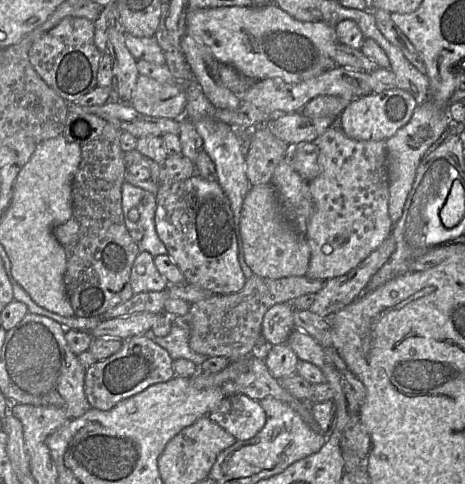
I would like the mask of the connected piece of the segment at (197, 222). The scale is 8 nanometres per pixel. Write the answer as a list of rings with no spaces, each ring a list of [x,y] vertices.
[[[195,173],[186,180],[172,184],[159,183],[155,194],[155,229],[167,249],[167,255],[183,273],[187,284],[211,291],[213,294],[233,294],[244,287],[247,279],[238,260],[238,242],[230,201],[217,181]]]

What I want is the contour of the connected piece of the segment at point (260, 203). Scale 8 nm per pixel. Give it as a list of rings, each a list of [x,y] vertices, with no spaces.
[[[270,183],[251,187],[243,203],[240,226],[245,262],[255,275],[270,279],[306,275],[311,258],[309,243],[282,217]]]

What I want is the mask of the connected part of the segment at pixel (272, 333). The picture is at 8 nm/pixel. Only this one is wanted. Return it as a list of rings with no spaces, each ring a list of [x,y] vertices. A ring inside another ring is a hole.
[[[279,303],[268,309],[263,317],[262,339],[268,346],[286,344],[294,329],[292,303]]]

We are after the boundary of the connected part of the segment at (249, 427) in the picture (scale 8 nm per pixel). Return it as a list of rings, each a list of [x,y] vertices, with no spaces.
[[[244,394],[226,396],[208,416],[241,441],[254,437],[266,423],[266,413],[260,402]]]

